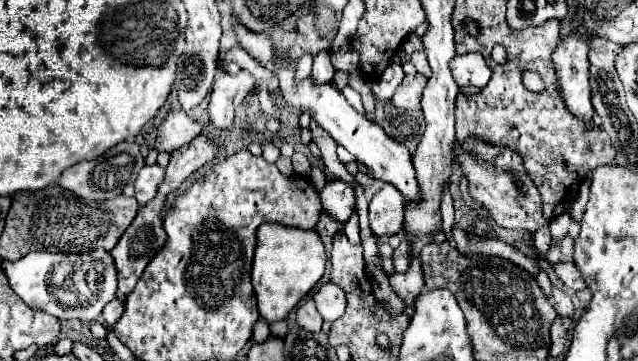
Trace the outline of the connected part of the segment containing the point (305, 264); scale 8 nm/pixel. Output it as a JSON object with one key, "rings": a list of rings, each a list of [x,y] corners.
{"rings":[[[264,223],[258,229],[258,243],[252,267],[252,285],[258,299],[258,311],[268,323],[286,319],[298,301],[322,279],[326,251],[320,235],[312,229],[286,227],[282,223]]]}

